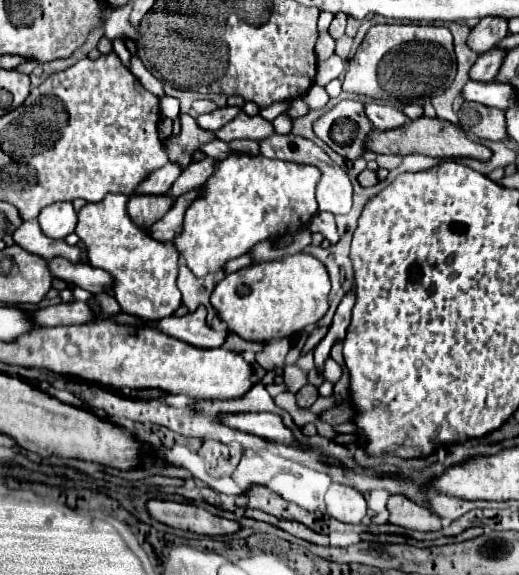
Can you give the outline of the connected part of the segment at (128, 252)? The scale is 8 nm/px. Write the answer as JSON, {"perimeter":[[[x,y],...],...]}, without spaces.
{"perimeter":[[[108,194],[102,202],[86,204],[78,212],[76,234],[88,248],[90,264],[102,268],[114,278],[114,296],[126,314],[160,320],[172,316],[180,302],[177,286],[179,255],[171,242],[152,240],[150,234],[138,228],[126,210],[128,196]]]}

